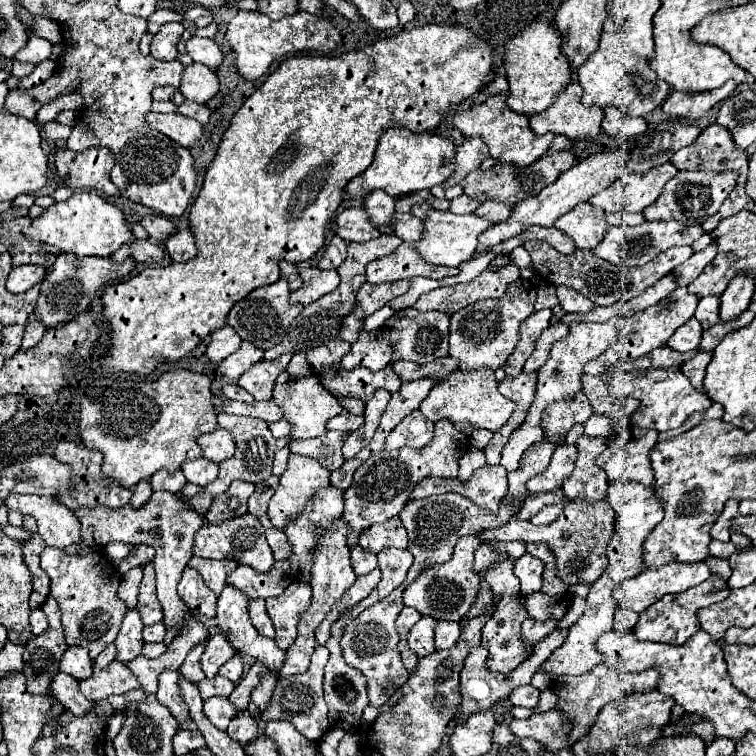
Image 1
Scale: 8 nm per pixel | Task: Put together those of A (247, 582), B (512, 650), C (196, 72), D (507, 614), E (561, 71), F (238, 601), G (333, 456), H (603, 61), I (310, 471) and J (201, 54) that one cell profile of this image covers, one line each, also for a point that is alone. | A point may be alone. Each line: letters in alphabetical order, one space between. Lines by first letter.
A
B D
C
E
F
G
H
I
J

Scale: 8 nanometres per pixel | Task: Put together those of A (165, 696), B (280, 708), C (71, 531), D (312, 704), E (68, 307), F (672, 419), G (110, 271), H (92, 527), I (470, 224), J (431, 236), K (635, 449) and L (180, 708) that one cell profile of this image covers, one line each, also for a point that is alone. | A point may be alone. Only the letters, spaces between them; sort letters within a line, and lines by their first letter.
A L
B D
C
E G
F
H
I J
K

